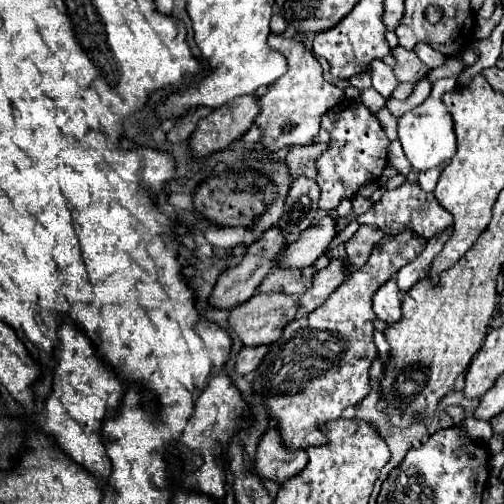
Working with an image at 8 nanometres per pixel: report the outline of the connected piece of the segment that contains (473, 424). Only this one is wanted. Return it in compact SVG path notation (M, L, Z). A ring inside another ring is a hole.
M465 414L464 424L468 435L476 441L478 441L478 438L481 441L488 440L493 436L491 424L487 421L476 419L473 414Z

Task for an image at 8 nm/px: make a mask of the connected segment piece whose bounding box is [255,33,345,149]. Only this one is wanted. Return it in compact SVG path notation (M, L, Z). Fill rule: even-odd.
M271 33L269 45L279 49L289 59L289 71L275 83L271 83L267 93L259 99L261 113L257 115L255 125L263 127L263 141L267 141L267 147L283 147L285 143L281 143L281 137L295 137L295 145L309 145L319 133L321 115L333 109L345 97L345 93L323 79L321 63L309 51L303 37L285 37Z

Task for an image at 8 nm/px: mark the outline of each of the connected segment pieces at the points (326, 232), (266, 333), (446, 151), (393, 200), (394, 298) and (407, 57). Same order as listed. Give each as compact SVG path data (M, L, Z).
M321 217L317 225L305 229L297 241L289 243L289 251L281 255L281 267L309 267L329 247L337 235L337 223L333 217Z
M257 293L253 295L247 303L233 307L229 313L229 325L235 329L235 333L241 337L243 345L271 345L275 343L283 327L291 323L299 315L299 303L295 295L285 295L285 293Z
M459 75L439 79L439 81L433 85L433 91L431 91L431 95L425 99L425 103L421 103L421 105L417 105L415 109L407 111L407 113L399 119L399 125L397 125L399 139L401 139L401 145L403 145L403 151L405 151L407 159L409 159L411 165L413 165L413 171L425 171L425 169L431 169L431 167L441 167L443 161L447 161L447 159L451 159L451 157L455 155L457 143L455 143L453 119L451 119L449 109L447 109L445 103L441 101L441 97L443 97L445 91L451 91L451 89L457 85L458 77Z
M405 181L401 187L397 187L393 191L385 191L385 195L367 213L358 216L357 221L360 225L379 227L379 229L383 229L385 233L391 233L391 235L397 235L399 231L411 229L417 235L431 239L433 235L445 231L445 227L449 227L449 223L453 223L453 215L437 203L433 193L423 191L417 183Z
M389 279L377 295L373 297L373 309L379 319L383 319L387 325L393 325L401 319L401 291L395 283L395 279Z
M401 45L393 49L393 57L397 59L397 65L393 67L393 71L401 83L405 83L405 81L417 83L431 71L431 67L427 67L413 51L407 51Z

